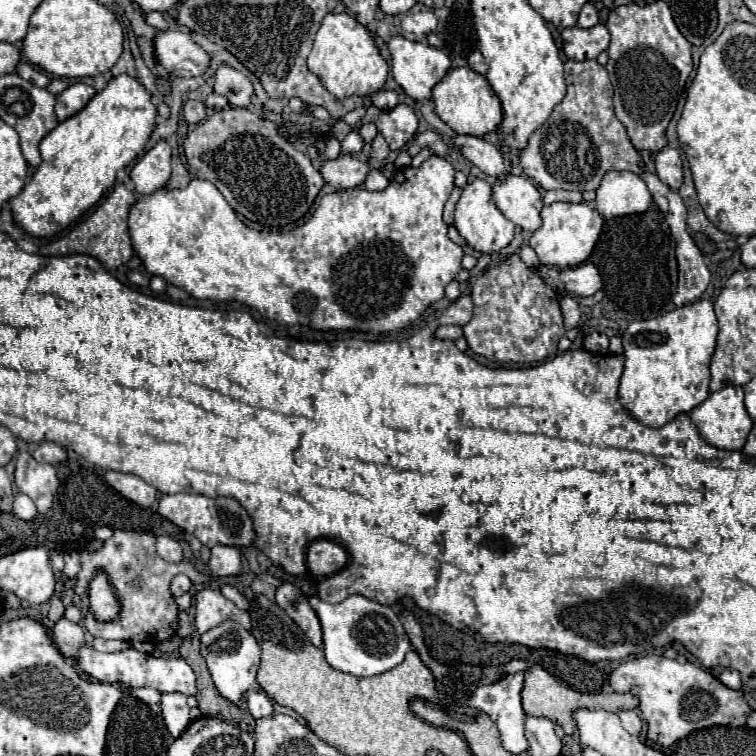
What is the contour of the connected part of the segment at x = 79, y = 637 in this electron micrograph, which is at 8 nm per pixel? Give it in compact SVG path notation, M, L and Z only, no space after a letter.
M61 617L61 619L55 623L53 639L55 639L57 647L61 649L63 657L65 657L67 661L75 663L75 653L77 653L77 649L83 645L83 629L81 629L77 623L71 623L71 621L67 621L65 617Z

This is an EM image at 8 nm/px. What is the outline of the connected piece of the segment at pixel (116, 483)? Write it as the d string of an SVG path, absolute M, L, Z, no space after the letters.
M109 471L109 473L105 473L105 481L113 489L117 489L123 497L127 497L129 501L133 501L141 507L151 507L157 501L157 489L137 475Z

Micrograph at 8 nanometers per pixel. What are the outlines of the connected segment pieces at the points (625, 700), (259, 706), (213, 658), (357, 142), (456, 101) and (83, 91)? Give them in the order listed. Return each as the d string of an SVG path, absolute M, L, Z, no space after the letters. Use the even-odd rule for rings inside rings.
M531 665L525 671L525 687L523 687L521 697L523 697L525 713L535 715L535 717L551 719L555 724L558 735L557 727L565 723L565 735L576 734L578 737L578 729L574 719L574 713L577 709L605 709L605 711L619 713L623 709L635 709L639 705L639 699L635 695L631 695L631 693L597 693L597 695L591 695L591 693L573 691L567 685L563 685L561 681L557 681L555 677L551 677L541 665Z
M247 691L245 695L245 703L247 703L247 709L249 713L259 719L259 717L269 717L273 713L273 705L269 701L269 697L265 693L259 693L259 691Z
M227 619L221 625L203 633L201 645L203 645L201 655L205 657L205 661L209 665L209 673L211 673L215 687L231 703L239 703L241 695L255 683L255 675L259 669L259 655L261 655L259 643L245 627L241 627L233 619Z
M351 131L351 133L343 139L343 143L341 143L341 153L345 153L345 155L357 155L357 153L361 153L363 145L365 145L365 143L361 141L359 133L357 133L357 131Z
M457 67L447 73L447 77L435 85L433 89L433 103L437 115L457 133L457 135L473 135L473 137L483 137L487 133L497 131L497 127L503 121L503 109L501 101L491 89L489 81L475 73L473 69Z
M73 83L69 85L63 93L57 95L57 103L55 103L55 115L59 121L65 121L67 117L75 115L79 109L83 109L87 105L87 101L95 95L97 91L91 85L85 83Z

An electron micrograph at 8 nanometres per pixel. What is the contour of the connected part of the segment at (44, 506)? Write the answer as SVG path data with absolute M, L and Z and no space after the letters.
M19 451L15 467L15 485L19 493L33 499L39 513L47 513L57 493L59 481L53 465L39 463L33 459L31 453Z

